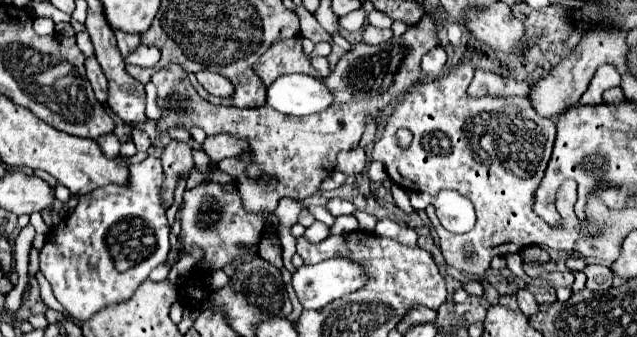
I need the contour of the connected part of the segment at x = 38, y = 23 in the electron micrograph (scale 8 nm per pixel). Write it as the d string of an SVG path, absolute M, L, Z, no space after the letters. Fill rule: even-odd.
M35 18L35 22L33 22L33 28L35 28L35 32L37 34L53 34L55 32L55 22L51 20L51 18Z

